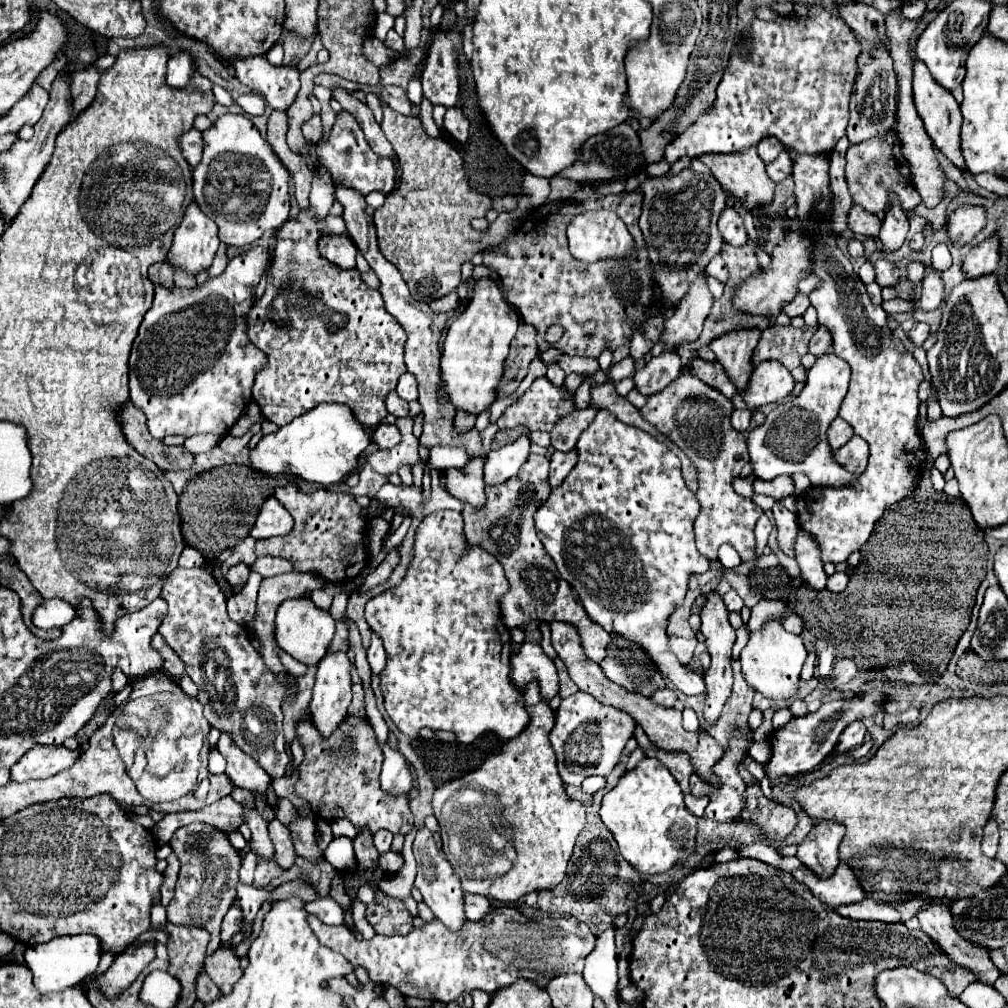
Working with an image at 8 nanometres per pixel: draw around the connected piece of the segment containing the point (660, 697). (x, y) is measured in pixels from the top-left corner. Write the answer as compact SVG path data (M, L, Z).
M659 689L653 697L651 697L653 703L657 705L663 705L663 707L673 707L675 701L677 701L677 693L673 689Z

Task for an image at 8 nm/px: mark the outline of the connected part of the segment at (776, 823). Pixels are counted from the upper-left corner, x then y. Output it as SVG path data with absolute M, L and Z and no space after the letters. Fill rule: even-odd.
M753 781L751 785L747 785L745 809L733 821L755 825L769 841L783 843L785 837L795 829L797 815L793 809L769 801L761 791L759 781Z

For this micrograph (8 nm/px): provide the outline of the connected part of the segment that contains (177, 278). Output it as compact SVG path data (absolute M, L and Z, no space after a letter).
M179 269L174 273L174 283L178 287L186 289L194 289L195 285L197 285L195 277L191 277L191 275L189 275L189 273L185 273L185 271L181 271L181 273L179 273Z

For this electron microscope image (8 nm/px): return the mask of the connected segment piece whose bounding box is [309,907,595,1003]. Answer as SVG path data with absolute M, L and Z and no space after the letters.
M499 907L489 911L481 921L467 919L459 931L451 931L439 919L433 919L431 923L423 923L421 927L413 927L409 935L391 935L391 937L375 935L369 941L357 939L355 933L345 925L325 925L319 921L317 915L309 915L309 925L321 945L341 953L353 965L365 967L375 983L395 985L405 999L419 997L419 999L433 999L443 1003L457 1001L463 993L469 993L473 989L493 993L503 985L511 985L519 977L535 979L535 981L537 979L551 981L553 977L563 973L583 973L583 961L595 945L595 935L591 933L591 929L573 915L543 917L543 921L535 919L535 921L519 923L507 917Z

